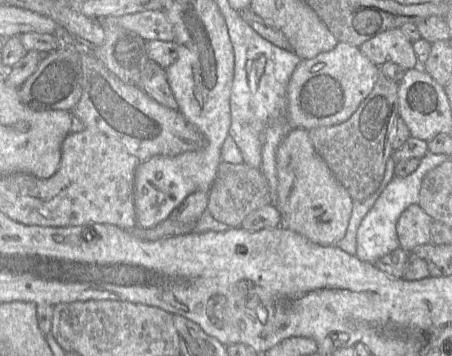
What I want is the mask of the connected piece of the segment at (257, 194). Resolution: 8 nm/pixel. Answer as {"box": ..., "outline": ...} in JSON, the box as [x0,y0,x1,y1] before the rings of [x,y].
{"box":[207,162,271,228],"outline":[[[220,162],[216,178],[208,192],[207,210],[215,220],[230,228],[237,228],[248,214],[268,204],[271,204],[269,185],[260,169],[245,163]]]}

